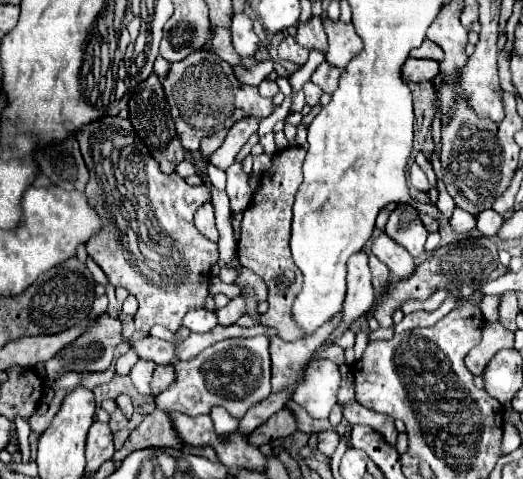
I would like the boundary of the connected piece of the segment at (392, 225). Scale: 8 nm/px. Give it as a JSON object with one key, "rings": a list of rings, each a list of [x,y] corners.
{"rings":[[[400,203],[396,211],[390,213],[390,219],[386,223],[386,235],[394,239],[398,245],[402,245],[412,257],[418,257],[424,253],[426,243],[426,229],[418,217],[418,211],[410,203]]]}

